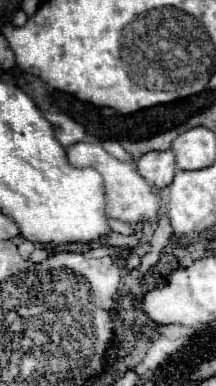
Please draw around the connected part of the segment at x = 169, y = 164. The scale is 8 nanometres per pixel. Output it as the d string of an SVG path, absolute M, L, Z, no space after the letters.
M151 151L137 161L139 175L153 187L165 189L175 177L175 155L173 151Z

